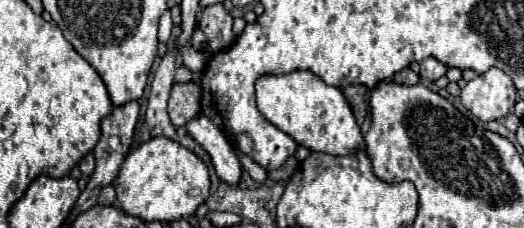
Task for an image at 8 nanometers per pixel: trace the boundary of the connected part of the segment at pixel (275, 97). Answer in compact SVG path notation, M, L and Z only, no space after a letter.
M289 72L281 76L263 74L255 86L259 112L281 132L289 134L299 146L333 156L347 156L363 146L361 130L343 92L335 86L327 86L313 72Z

